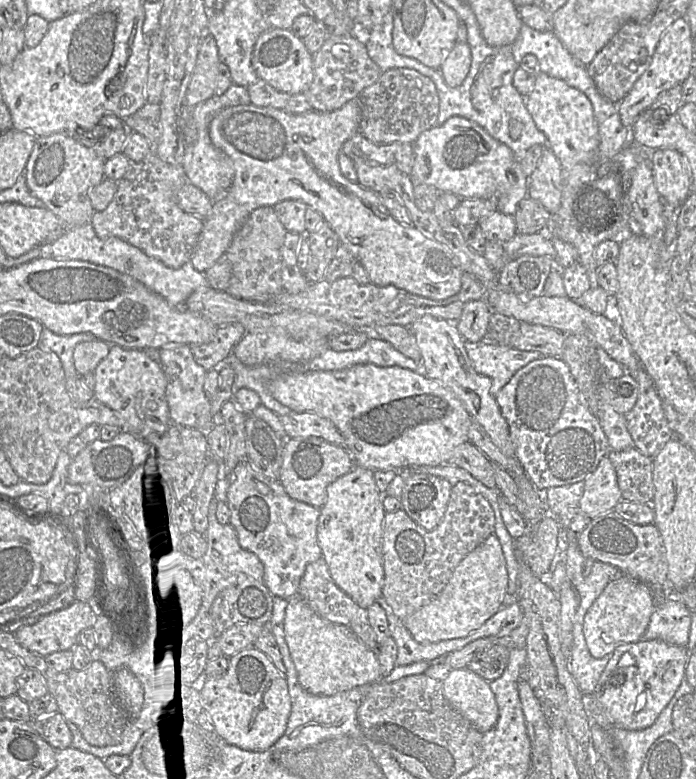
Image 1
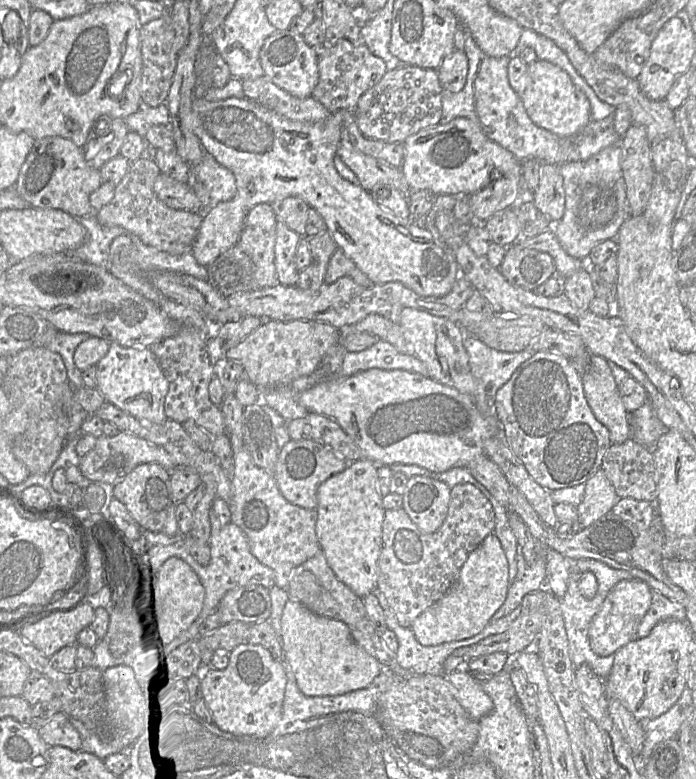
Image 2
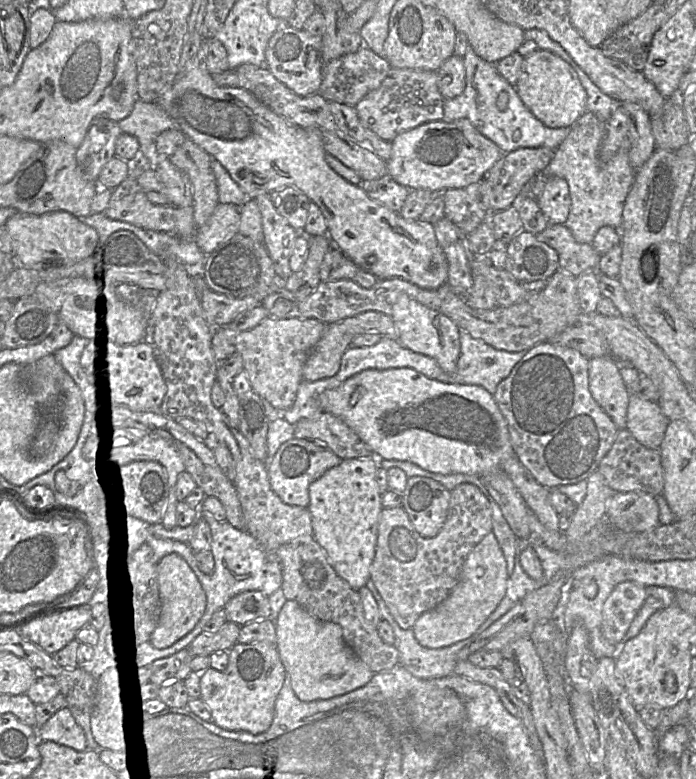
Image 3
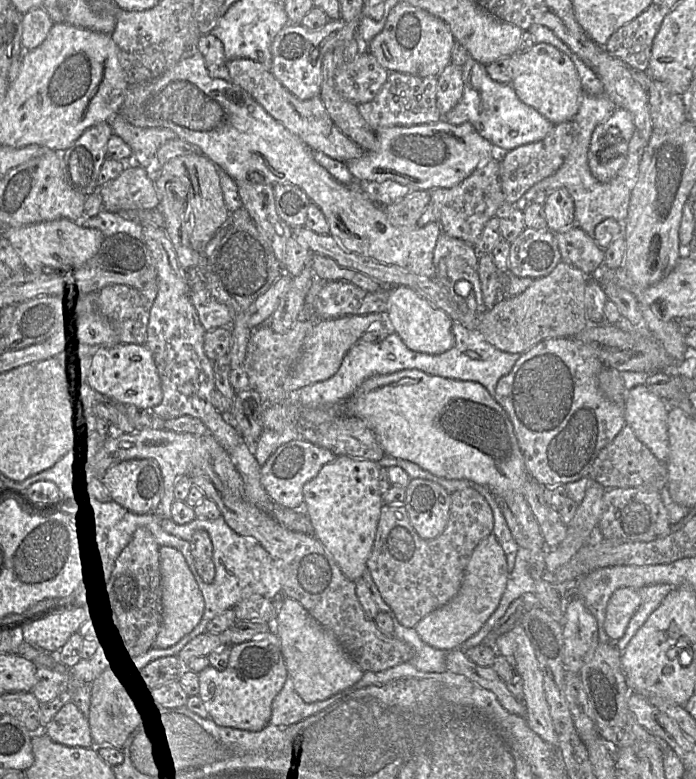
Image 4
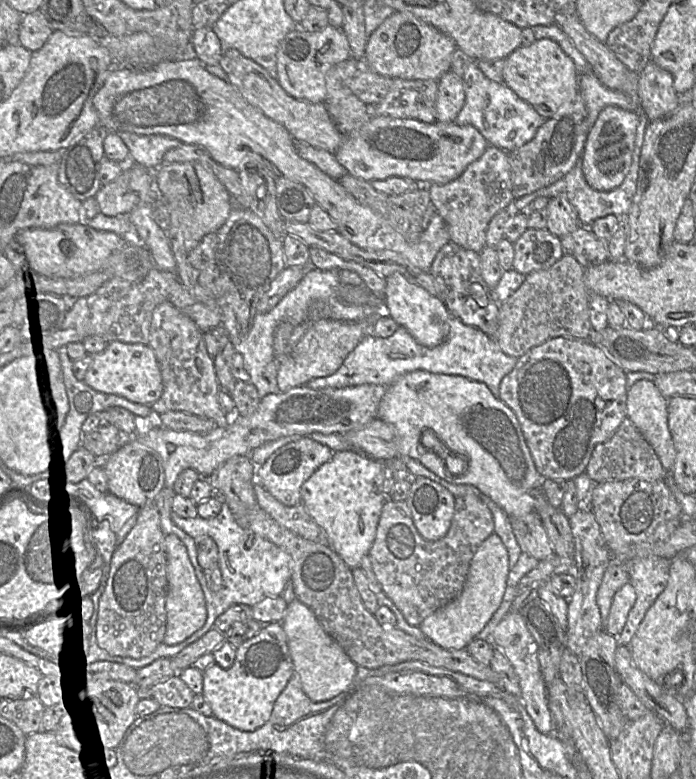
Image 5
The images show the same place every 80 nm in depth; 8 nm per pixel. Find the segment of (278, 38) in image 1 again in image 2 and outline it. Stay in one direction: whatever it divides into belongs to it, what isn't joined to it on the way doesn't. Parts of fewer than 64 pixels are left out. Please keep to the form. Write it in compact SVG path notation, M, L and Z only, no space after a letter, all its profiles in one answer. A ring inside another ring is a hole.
M292 29L277 30L264 41L260 49L260 63L265 76L279 88L298 98L312 95L319 80L319 49L309 46L303 35Z

